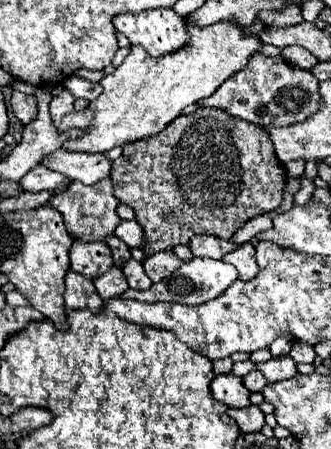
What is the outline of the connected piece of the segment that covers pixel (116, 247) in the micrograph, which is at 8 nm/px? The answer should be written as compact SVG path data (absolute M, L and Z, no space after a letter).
M113 236L113 238L109 238L109 248L111 248L111 252L113 252L113 260L115 260L115 266L117 268L123 268L123 264L131 258L131 250L129 250L129 246L127 244L123 244L117 236Z

